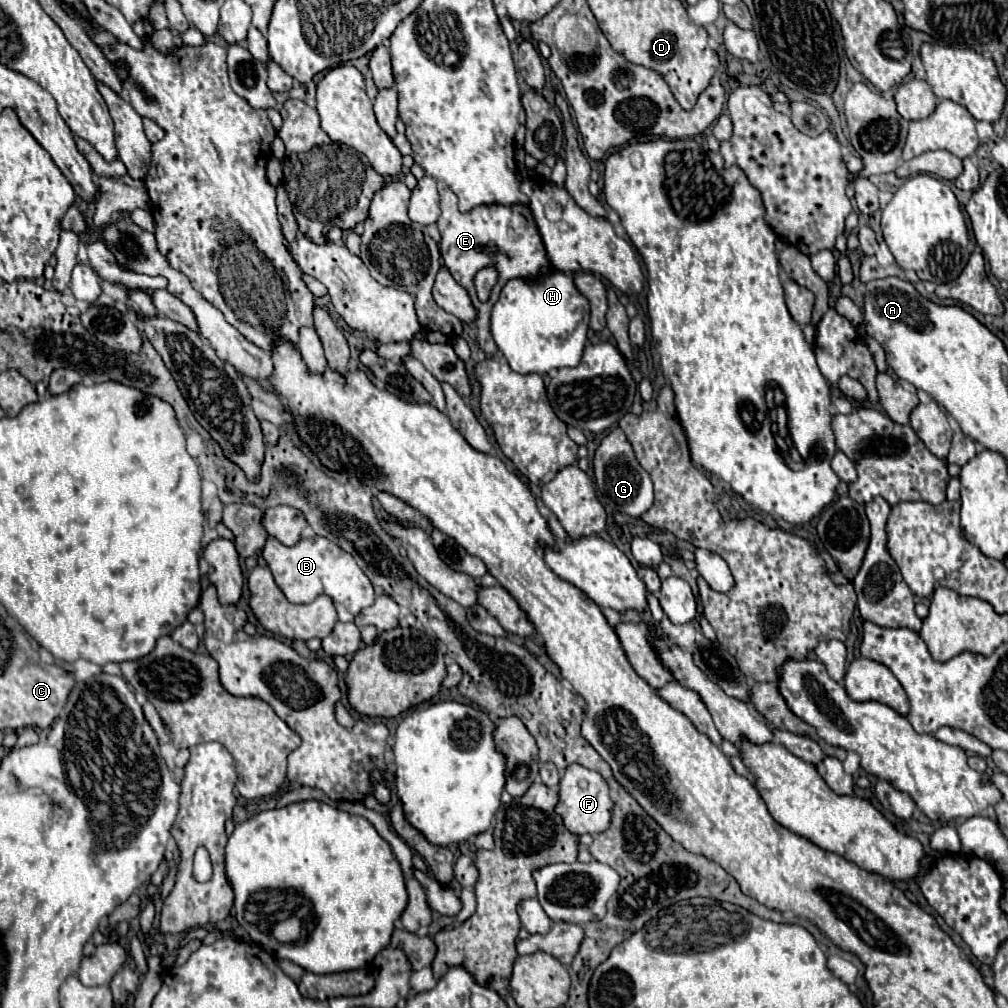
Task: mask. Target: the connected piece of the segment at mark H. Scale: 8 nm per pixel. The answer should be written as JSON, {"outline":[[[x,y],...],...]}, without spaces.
{"outline":[[[553,270],[539,278],[509,280],[491,314],[491,334],[509,366],[519,374],[547,374],[553,368],[577,366],[585,346],[589,300],[579,294],[573,276]]]}

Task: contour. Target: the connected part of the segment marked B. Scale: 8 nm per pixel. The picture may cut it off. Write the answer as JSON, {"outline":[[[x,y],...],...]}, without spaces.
{"outline":[[[315,536],[315,538],[301,538],[295,546],[285,546],[275,538],[267,538],[263,546],[263,558],[275,578],[275,584],[293,604],[309,604],[319,594],[327,594],[333,598],[337,616],[341,622],[353,622],[353,618],[367,606],[373,604],[375,592],[369,578],[357,566],[357,562],[341,550],[335,542]]]}

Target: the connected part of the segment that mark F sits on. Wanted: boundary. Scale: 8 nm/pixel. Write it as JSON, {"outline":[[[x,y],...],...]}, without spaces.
{"outline":[[[573,764],[567,768],[565,776],[561,778],[561,790],[559,790],[559,802],[555,806],[555,812],[563,818],[563,824],[571,834],[599,834],[609,828],[609,818],[613,810],[613,802],[609,798],[609,786],[601,778],[599,772],[589,770],[581,764]]]}

